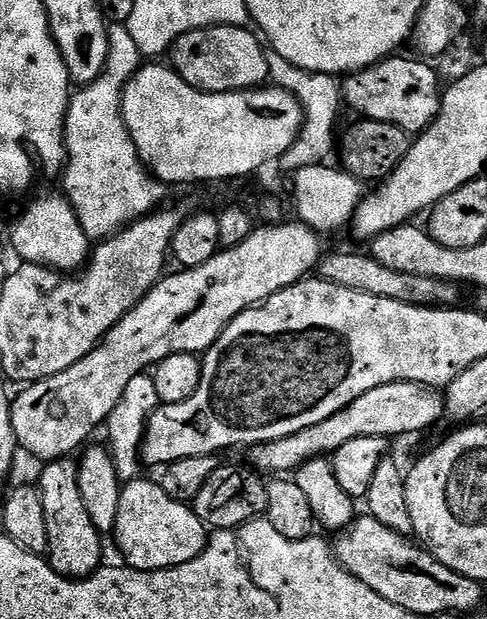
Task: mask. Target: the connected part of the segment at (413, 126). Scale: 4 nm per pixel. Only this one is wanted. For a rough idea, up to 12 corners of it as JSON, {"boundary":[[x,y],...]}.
{"boundary":[[389,57],[342,83],[357,116],[419,136],[439,115],[431,62]]}

